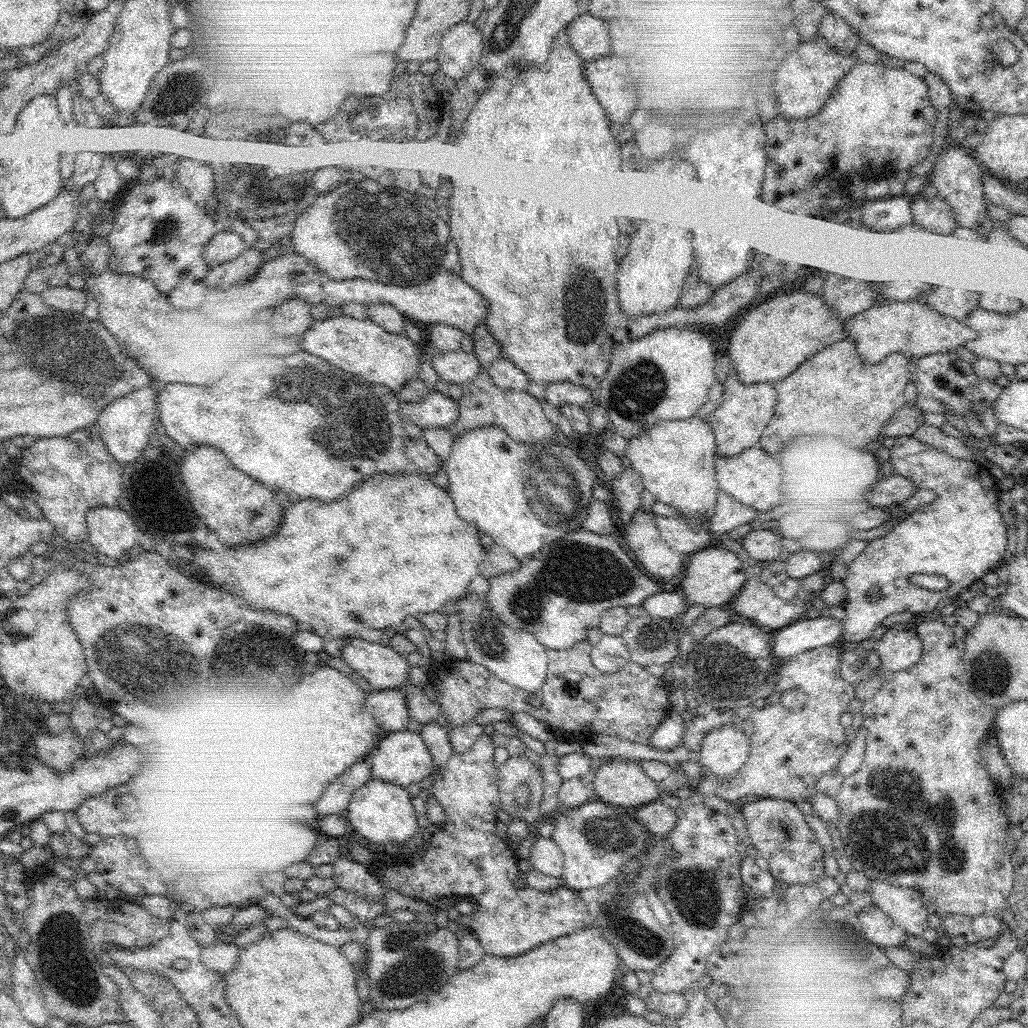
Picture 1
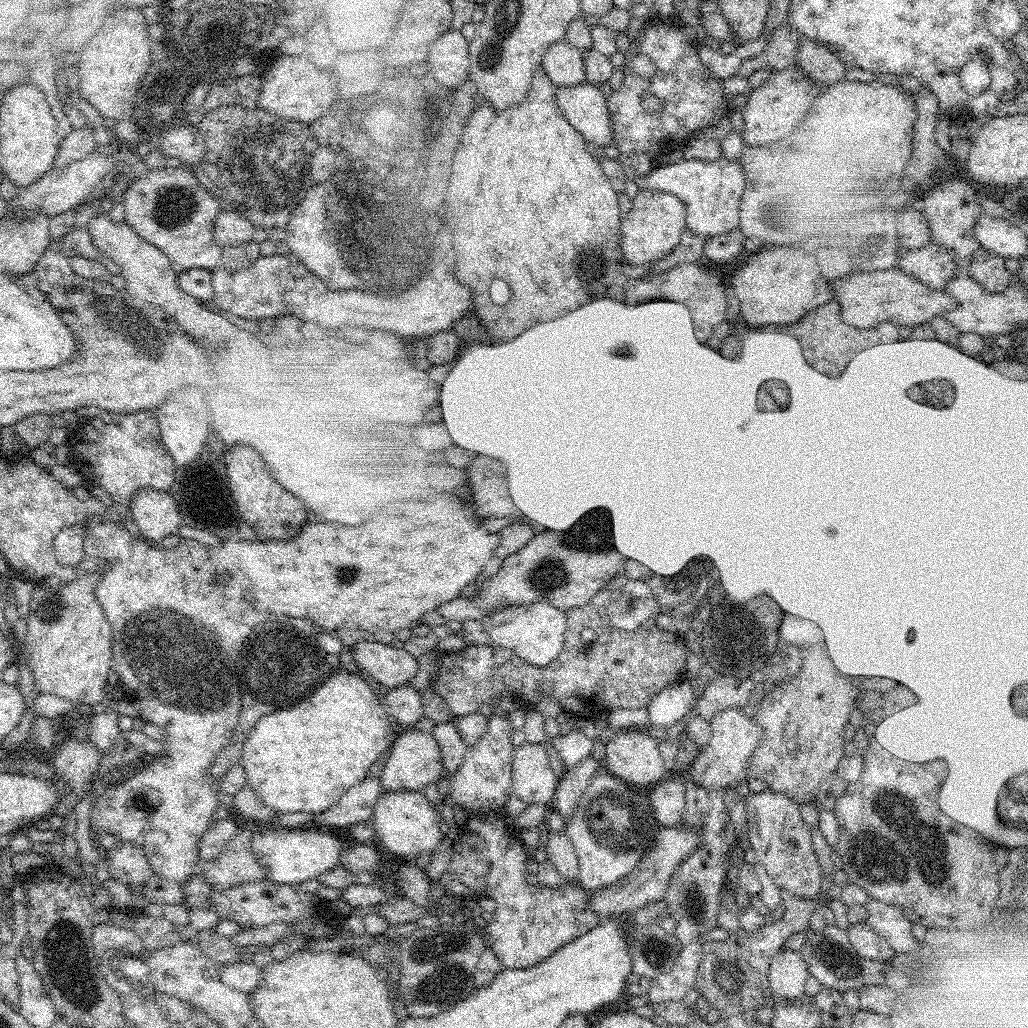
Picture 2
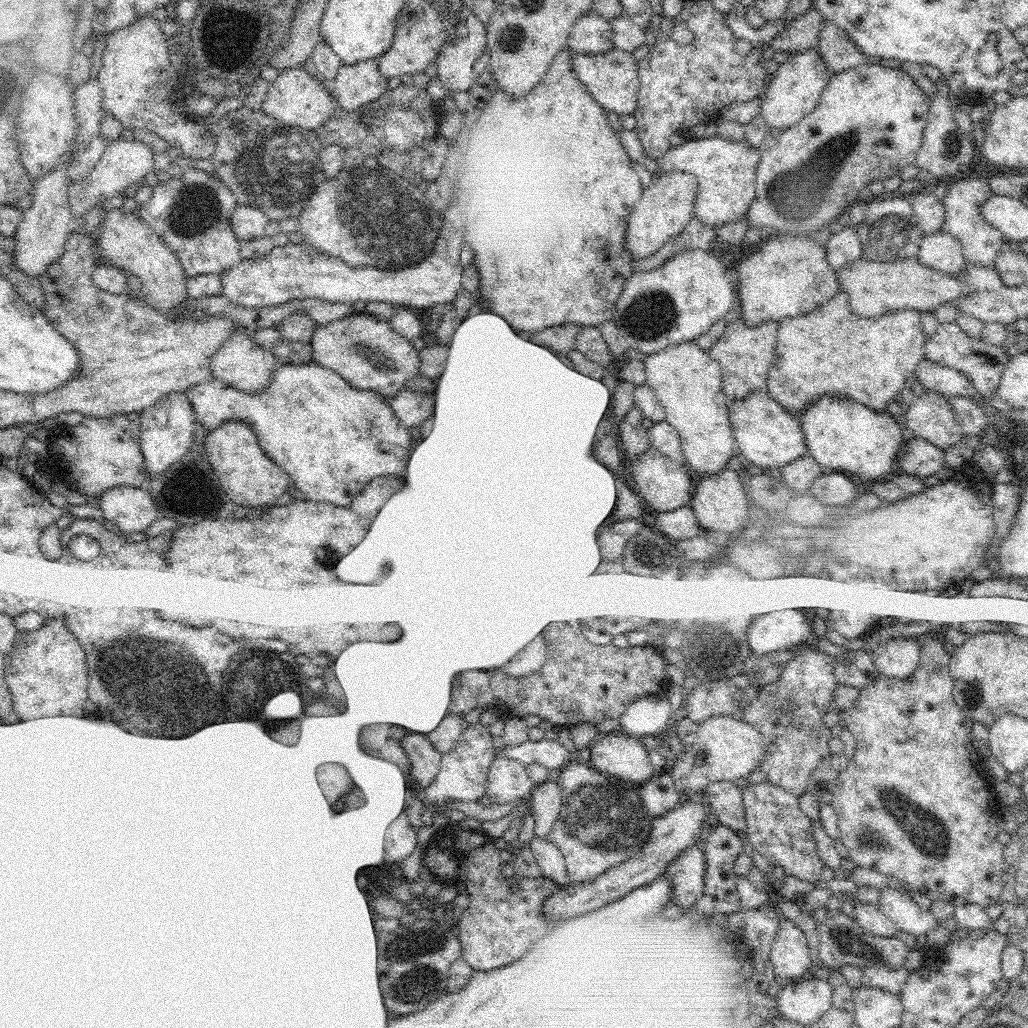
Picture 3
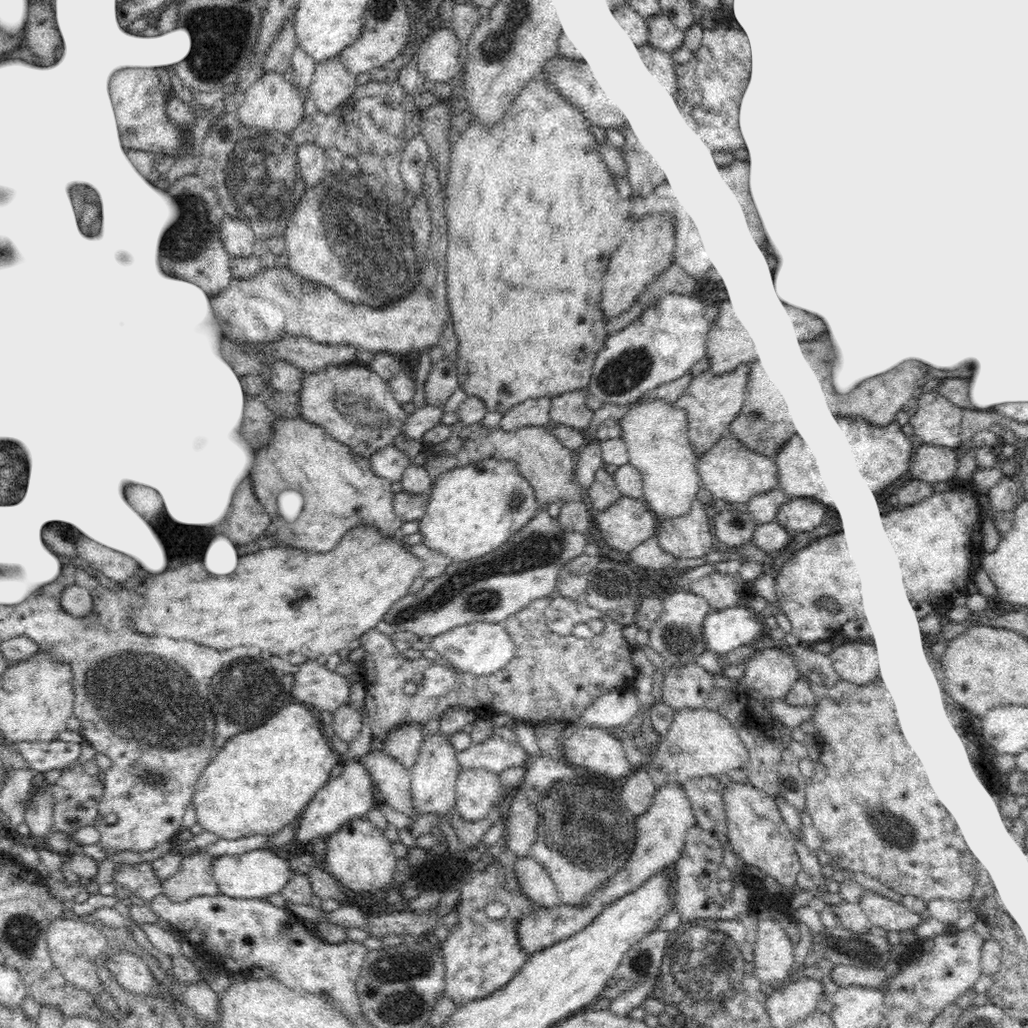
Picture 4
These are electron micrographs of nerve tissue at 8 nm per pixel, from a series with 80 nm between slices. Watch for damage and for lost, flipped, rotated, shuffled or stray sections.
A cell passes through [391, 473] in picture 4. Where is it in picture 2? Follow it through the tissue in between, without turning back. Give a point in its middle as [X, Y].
[438, 437]

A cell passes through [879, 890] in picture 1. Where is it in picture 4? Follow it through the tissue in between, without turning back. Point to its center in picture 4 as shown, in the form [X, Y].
[890, 916]

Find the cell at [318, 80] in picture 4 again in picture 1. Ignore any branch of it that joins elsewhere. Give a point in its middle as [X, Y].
[372, 75]

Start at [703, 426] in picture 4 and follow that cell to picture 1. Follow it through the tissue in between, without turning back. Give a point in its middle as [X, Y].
[739, 422]

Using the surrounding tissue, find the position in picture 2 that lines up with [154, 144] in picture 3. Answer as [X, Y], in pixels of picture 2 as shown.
[135, 144]

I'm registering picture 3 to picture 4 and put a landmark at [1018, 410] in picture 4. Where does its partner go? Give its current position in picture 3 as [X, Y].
[1017, 405]

